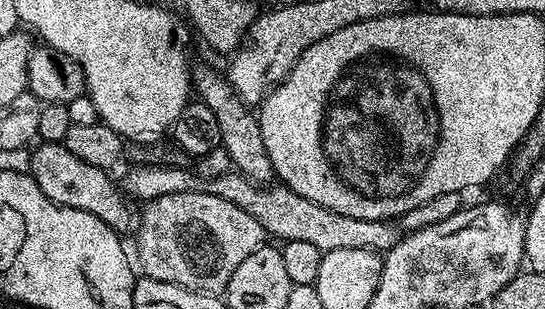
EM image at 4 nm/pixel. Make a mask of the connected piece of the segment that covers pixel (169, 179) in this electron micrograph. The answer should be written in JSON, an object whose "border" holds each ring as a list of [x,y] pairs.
{"border":[[[133,165],[125,175],[123,190],[130,200],[148,201],[158,199],[167,193],[183,193],[184,191],[206,191],[212,195],[223,197],[223,201],[231,201],[231,205],[239,205],[259,225],[263,225],[266,236],[273,235],[277,241],[311,241],[315,249],[322,253],[331,249],[371,249],[378,253],[390,251],[403,237],[403,232],[396,222],[388,219],[367,221],[363,217],[343,217],[343,213],[335,213],[326,207],[315,205],[315,201],[307,201],[307,197],[299,197],[290,187],[284,185],[262,185],[253,183],[246,175],[236,169],[228,169],[222,175],[213,178],[198,177],[188,167],[147,167]]]}

